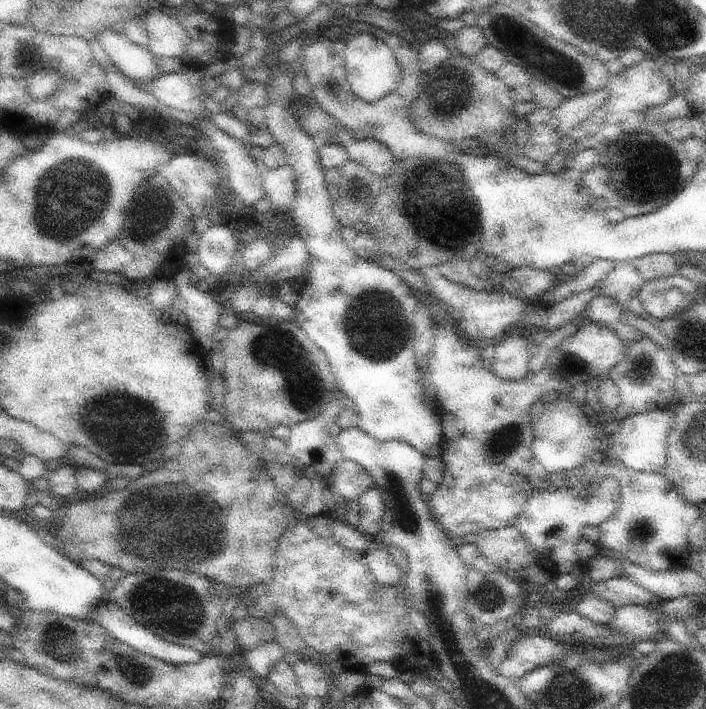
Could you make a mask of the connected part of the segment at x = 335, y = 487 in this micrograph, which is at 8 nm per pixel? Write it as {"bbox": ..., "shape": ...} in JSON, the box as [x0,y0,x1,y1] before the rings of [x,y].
{"bbox":[329,460,375,502],"shape":[[[343,460],[331,480],[329,480],[329,488],[335,496],[341,496],[345,502],[347,500],[359,500],[367,490],[371,490],[375,486],[371,474],[357,462],[353,460]]]}

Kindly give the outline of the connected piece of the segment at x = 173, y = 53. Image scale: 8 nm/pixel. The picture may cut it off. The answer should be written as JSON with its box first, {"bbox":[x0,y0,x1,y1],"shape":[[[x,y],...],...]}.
{"bbox":[143,8,187,58],"shape":[[[153,8],[143,12],[143,22],[149,38],[149,52],[155,58],[183,58],[187,50],[187,30],[173,18]]]}

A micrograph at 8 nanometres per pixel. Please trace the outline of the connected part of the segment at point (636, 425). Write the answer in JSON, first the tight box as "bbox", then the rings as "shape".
{"bbox":[607,408,675,474],"shape":[[[669,408],[649,410],[637,416],[629,416],[621,422],[621,426],[609,436],[607,440],[607,454],[617,458],[623,466],[635,472],[651,472],[651,474],[665,474],[667,464],[667,434],[673,424],[675,414]]]}

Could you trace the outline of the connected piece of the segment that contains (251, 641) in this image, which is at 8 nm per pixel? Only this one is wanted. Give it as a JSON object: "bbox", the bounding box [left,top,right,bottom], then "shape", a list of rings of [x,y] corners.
{"bbox":[229,616,277,650],"shape":[[[245,616],[239,622],[231,622],[229,630],[235,632],[237,638],[237,648],[243,650],[253,650],[261,644],[267,642],[277,642],[277,628],[261,618],[253,618],[253,616]]]}

